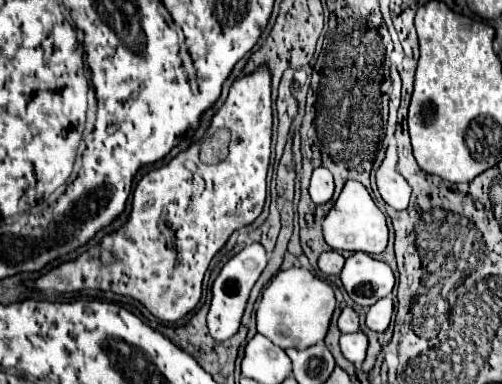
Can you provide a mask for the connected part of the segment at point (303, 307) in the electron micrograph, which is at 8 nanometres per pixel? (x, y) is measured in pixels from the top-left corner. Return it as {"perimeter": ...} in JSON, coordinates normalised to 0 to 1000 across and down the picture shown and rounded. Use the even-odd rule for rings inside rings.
{"perimeter":[[[610,698],[558,703],[522,755],[518,797],[510,807],[514,865],[538,880],[538,891],[546,891],[562,911],[570,906],[610,911],[614,901],[625,901],[649,880],[665,802],[669,802],[665,750],[649,729],[637,729]]]}

